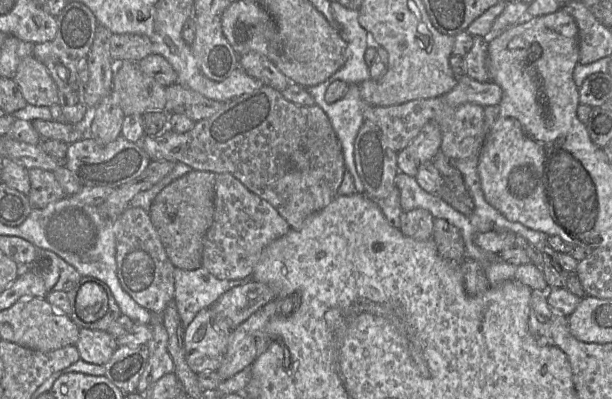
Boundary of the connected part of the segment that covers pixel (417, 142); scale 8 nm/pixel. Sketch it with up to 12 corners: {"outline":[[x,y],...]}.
{"outline":[[427,123],[398,152],[399,171],[415,178],[440,152],[438,124]]}

